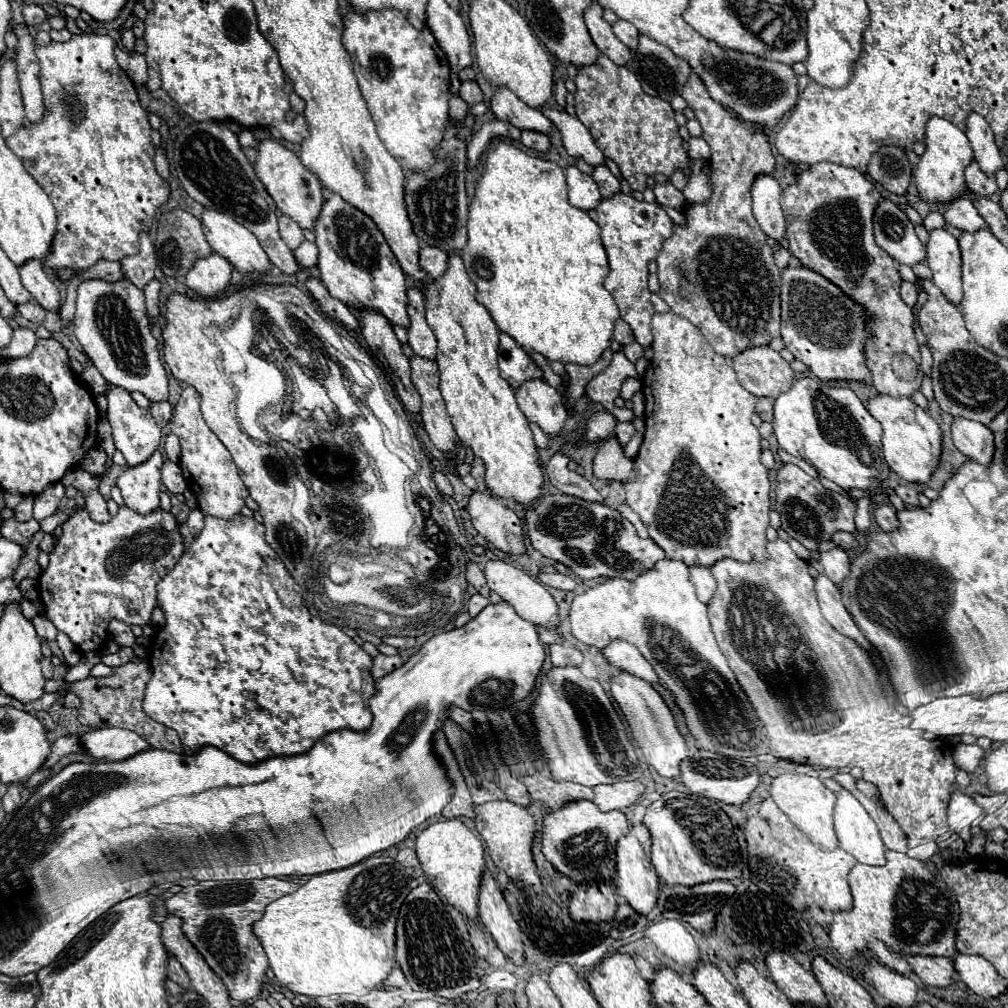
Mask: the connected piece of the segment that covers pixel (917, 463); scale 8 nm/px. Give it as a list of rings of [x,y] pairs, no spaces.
[[[875,395],[869,399],[867,409],[883,427],[883,457],[887,465],[905,481],[927,483],[941,455],[939,425],[927,415],[927,411],[917,407],[909,397],[895,399],[889,395]]]

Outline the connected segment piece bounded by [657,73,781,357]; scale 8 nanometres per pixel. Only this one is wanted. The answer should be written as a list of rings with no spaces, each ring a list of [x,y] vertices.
[[[697,73],[689,75],[681,97],[695,111],[695,119],[703,129],[703,139],[711,147],[709,159],[709,183],[713,187],[711,197],[705,203],[689,203],[681,213],[685,217],[685,225],[673,225],[673,235],[663,243],[663,249],[657,257],[659,265],[659,297],[671,307],[673,313],[691,321],[703,337],[713,345],[713,349],[723,357],[733,357],[743,349],[755,345],[769,345],[773,337],[779,337],[779,285],[781,271],[773,261],[773,251],[767,245],[767,235],[757,225],[751,213],[751,187],[753,181],[761,173],[775,173],[775,157],[771,153],[771,145],[763,127],[741,121],[733,109],[725,109],[725,105],[713,101],[705,83]]]

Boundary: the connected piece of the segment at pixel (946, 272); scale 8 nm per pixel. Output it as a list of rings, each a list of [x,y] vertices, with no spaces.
[[[933,229],[927,241],[927,265],[933,271],[933,283],[959,305],[961,291],[961,253],[957,239],[945,229]]]

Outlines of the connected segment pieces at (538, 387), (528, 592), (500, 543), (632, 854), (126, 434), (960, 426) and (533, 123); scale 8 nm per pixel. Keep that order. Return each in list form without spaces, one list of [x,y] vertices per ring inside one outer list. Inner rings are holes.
[[[525,381],[525,385],[515,391],[515,395],[517,405],[525,413],[525,417],[537,423],[545,431],[545,435],[555,435],[561,431],[567,419],[567,411],[557,389],[553,389],[545,381]]]
[[[487,561],[485,565],[485,579],[487,579],[487,585],[491,591],[495,591],[501,599],[505,599],[509,605],[513,605],[513,609],[527,621],[539,625],[539,627],[553,627],[553,617],[557,613],[557,603],[555,599],[551,597],[551,593],[541,585],[537,583],[531,575],[523,573],[521,569],[505,563],[505,561]]]
[[[477,457],[471,463],[471,475],[477,481],[477,491],[473,491],[473,495],[469,497],[469,517],[473,527],[491,543],[495,545],[499,551],[503,553],[525,553],[525,545],[523,545],[523,525],[521,519],[515,515],[513,509],[507,509],[505,505],[497,503],[497,497],[491,493],[491,489],[485,485],[485,465],[481,465],[481,461],[477,461]]]
[[[643,823],[633,825],[629,835],[619,837],[617,841],[617,871],[615,871],[617,893],[623,895],[625,901],[641,915],[647,915],[655,907],[657,893],[659,893],[659,877],[649,857],[649,845],[651,845],[649,829],[645,829]]]
[[[107,385],[107,401],[109,401],[109,407],[107,407],[107,419],[111,423],[111,429],[113,429],[113,439],[115,439],[115,447],[123,453],[125,461],[129,467],[135,467],[135,465],[141,465],[145,463],[159,447],[159,441],[161,441],[161,429],[157,427],[153,415],[145,409],[141,409],[129,391],[121,389],[121,387],[115,387],[115,385]]]
[[[955,417],[951,425],[951,437],[955,447],[969,459],[989,465],[993,457],[993,433],[977,421]]]
[[[497,87],[497,91],[491,97],[491,111],[497,119],[503,119],[517,129],[531,129],[539,133],[551,131],[551,121],[545,119],[545,115],[539,109],[533,109],[525,105],[513,91],[507,87]]]

